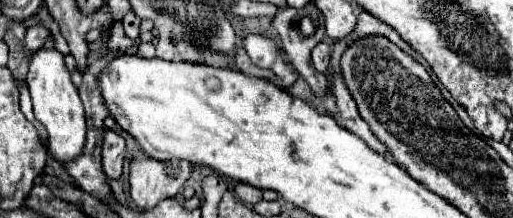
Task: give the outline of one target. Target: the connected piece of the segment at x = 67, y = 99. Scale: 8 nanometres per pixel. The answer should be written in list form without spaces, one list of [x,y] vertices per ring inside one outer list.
[[[57,49],[37,51],[29,63],[27,87],[33,99],[33,115],[47,131],[47,153],[61,165],[81,157],[85,147],[87,123],[77,87],[71,83],[71,75],[65,69],[63,55]]]

